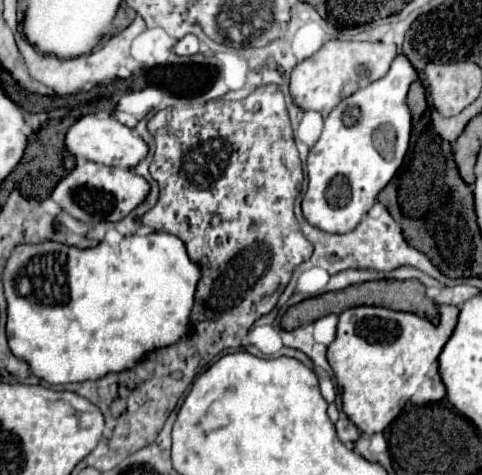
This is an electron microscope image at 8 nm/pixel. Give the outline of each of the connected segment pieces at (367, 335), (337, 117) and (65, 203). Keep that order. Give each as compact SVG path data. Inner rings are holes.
M355 306L339 314L337 338L327 346L327 360L337 378L339 394L343 400L343 412L363 434L371 436L383 432L407 404L437 402L445 396L445 388L437 370L437 358L445 342L453 334L457 316L459 316L459 308L441 306L439 324L433 326L429 320L415 316L411 312L395 312L377 306Z
M399 54L381 80L375 80L341 100L325 118L323 134L307 158L309 186L301 204L303 216L311 226L329 234L347 234L355 230L361 218L371 210L377 194L389 184L407 154L412 129L407 90L415 80L415 68L407 56ZM387 124L393 128L387 128ZM377 148L383 156L391 156L391 152L395 154L389 160L383 158Z
M95 162L77 164L51 192L53 202L67 212L69 216L81 222L117 222L125 218L135 206L139 206L149 192L149 184L145 178L133 174L131 170L117 168L117 166L103 166Z

